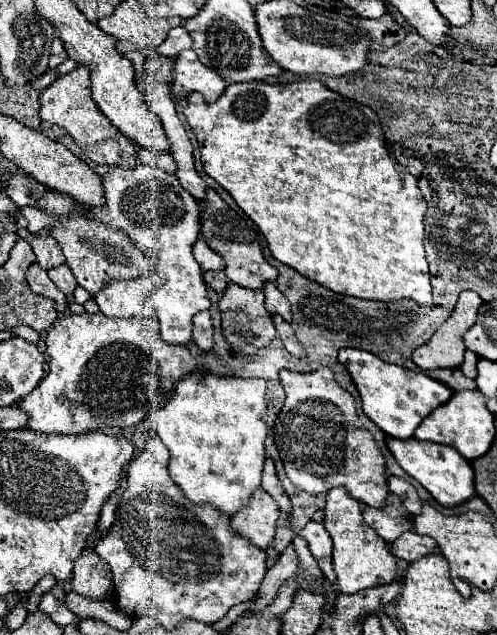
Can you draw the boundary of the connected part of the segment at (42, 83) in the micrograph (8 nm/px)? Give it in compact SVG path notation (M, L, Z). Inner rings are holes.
M48 70L48 72L46 72L46 74L42 74L40 78L36 78L32 86L34 86L36 90L40 90L40 92L42 92L42 90L46 90L46 88L48 88L48 86L50 86L50 84L56 80L56 78L58 78L56 70Z

